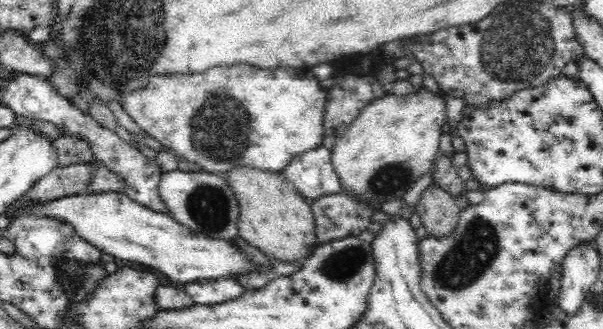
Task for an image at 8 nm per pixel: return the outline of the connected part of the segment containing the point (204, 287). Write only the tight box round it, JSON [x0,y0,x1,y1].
[184,279,246,305]

